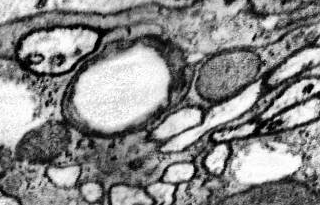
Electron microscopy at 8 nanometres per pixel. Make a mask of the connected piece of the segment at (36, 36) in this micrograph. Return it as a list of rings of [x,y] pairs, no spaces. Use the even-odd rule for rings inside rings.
[[[55,26],[55,28],[35,30],[29,36],[23,36],[21,38],[21,44],[17,46],[17,60],[25,64],[29,56],[37,54],[37,56],[41,56],[41,60],[35,62],[35,64],[33,62],[27,64],[27,68],[31,72],[35,72],[35,74],[63,74],[63,72],[69,72],[81,58],[85,58],[87,54],[91,54],[97,48],[99,38],[101,38],[101,32],[91,30],[91,28],[83,28],[83,26],[73,26],[73,28]],[[55,56],[61,56],[63,58],[63,64],[61,66],[53,66],[51,64],[51,58],[55,58]]]

